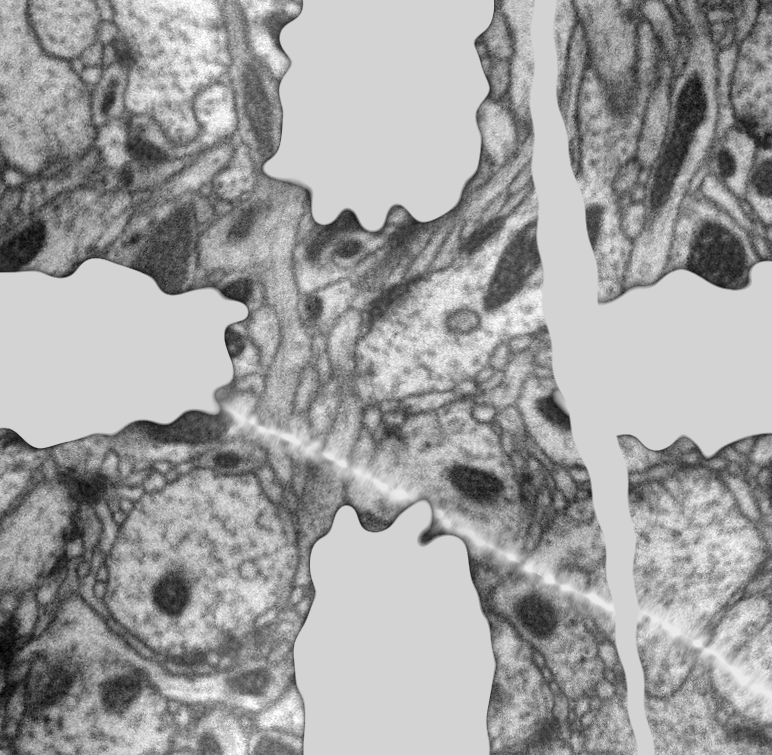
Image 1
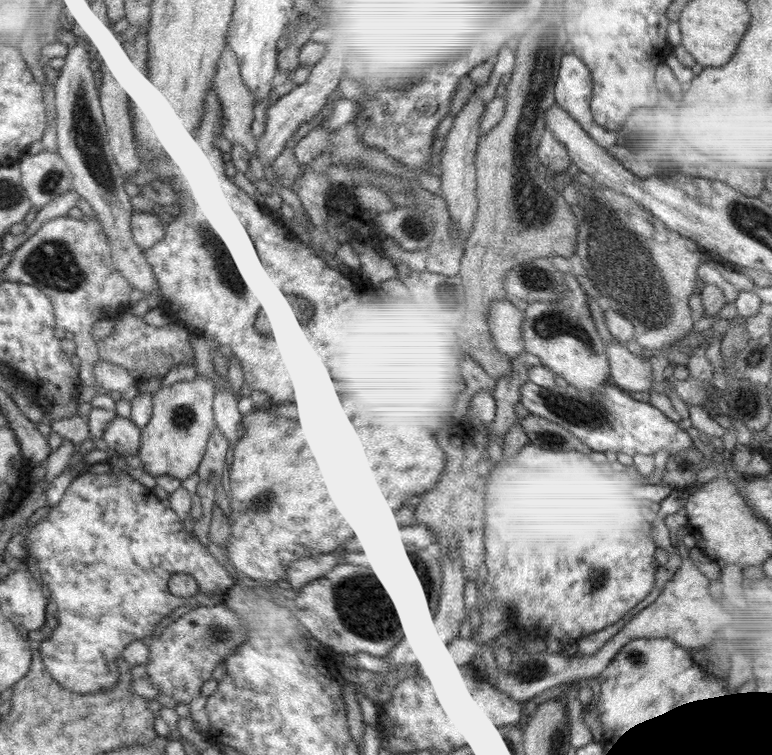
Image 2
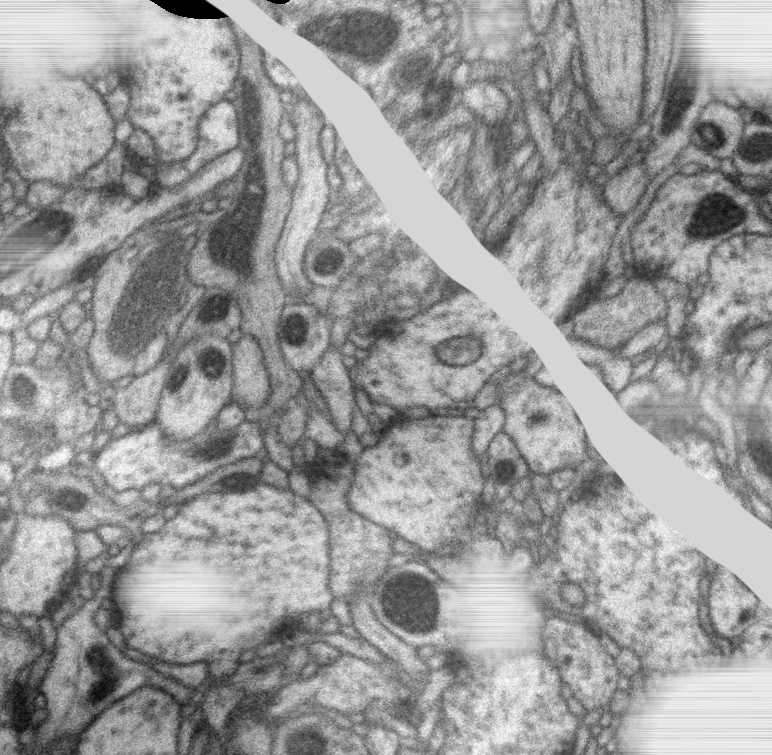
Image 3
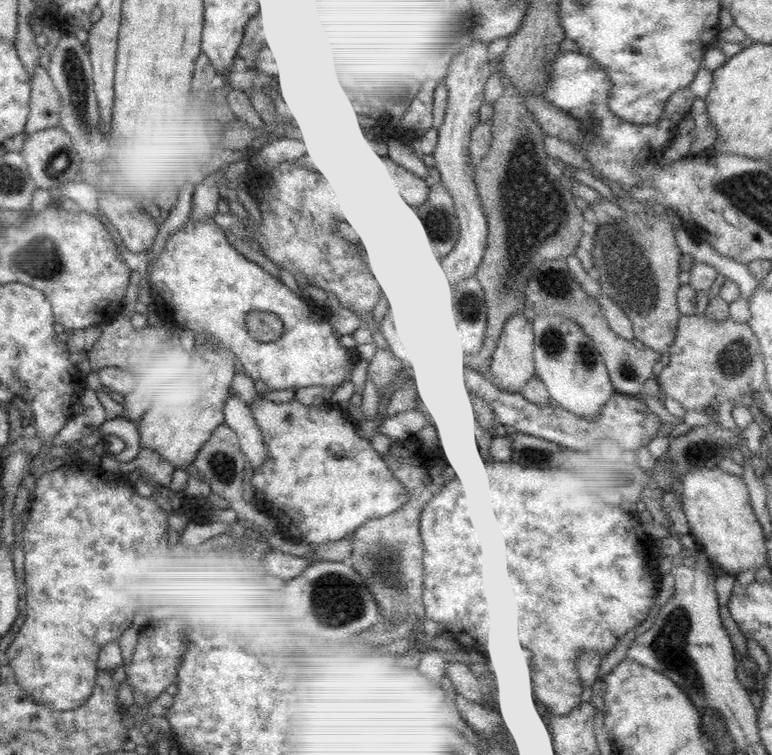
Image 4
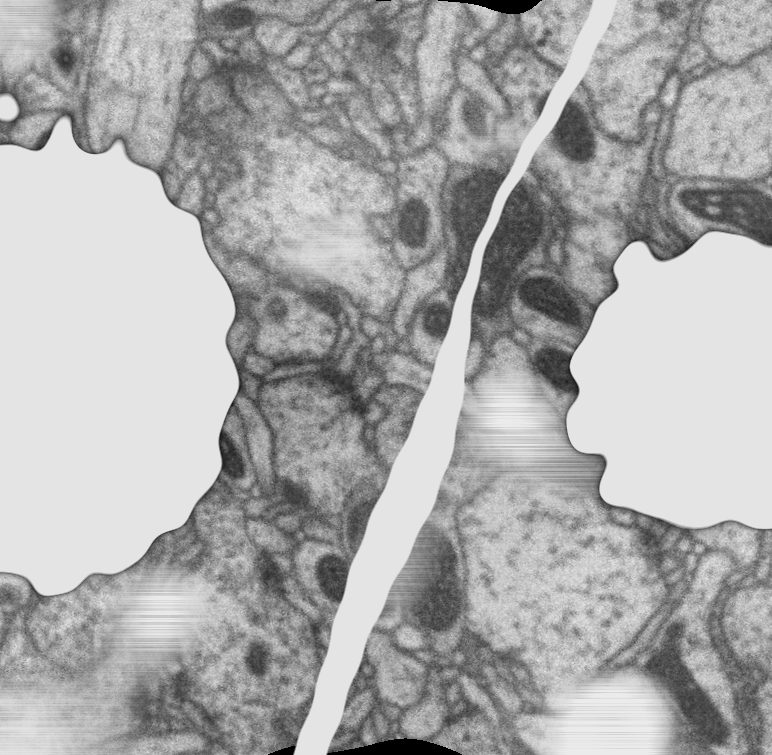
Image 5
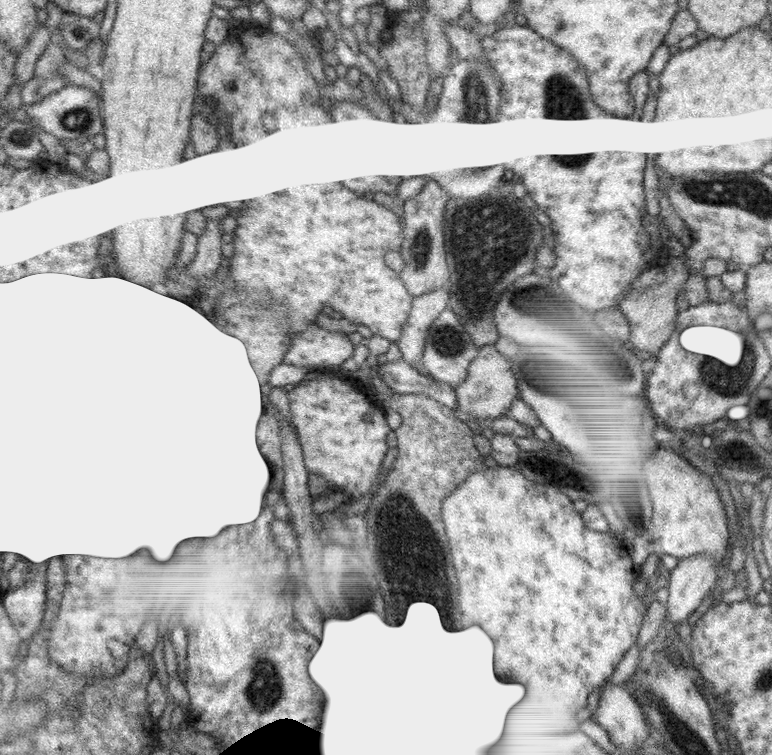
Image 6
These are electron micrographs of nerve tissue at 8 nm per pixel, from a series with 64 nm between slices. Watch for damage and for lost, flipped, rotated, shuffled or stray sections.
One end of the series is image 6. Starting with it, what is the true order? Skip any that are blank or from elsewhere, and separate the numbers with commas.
6, 5, 4, 3, 2, 1

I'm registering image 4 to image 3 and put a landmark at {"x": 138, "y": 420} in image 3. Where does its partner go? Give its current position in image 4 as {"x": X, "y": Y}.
{"x": 624, "y": 385}

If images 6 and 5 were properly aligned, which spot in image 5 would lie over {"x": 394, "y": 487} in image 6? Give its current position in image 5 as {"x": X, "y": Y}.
{"x": 366, "y": 483}

